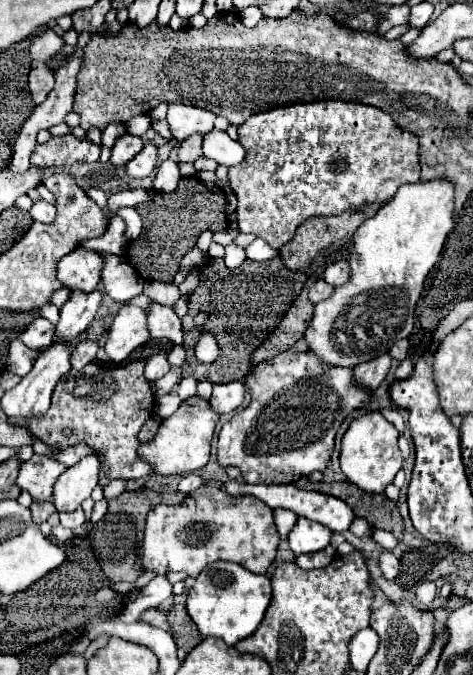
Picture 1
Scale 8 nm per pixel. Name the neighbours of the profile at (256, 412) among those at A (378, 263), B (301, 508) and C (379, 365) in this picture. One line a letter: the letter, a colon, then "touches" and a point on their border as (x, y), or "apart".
A: touches (327, 362)
B: touches (269, 484)
C: touches (359, 382)

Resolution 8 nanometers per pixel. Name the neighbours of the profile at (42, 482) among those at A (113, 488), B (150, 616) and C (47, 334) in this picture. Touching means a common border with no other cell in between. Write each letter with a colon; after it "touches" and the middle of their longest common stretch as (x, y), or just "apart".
A: apart
B: apart
C: apart

